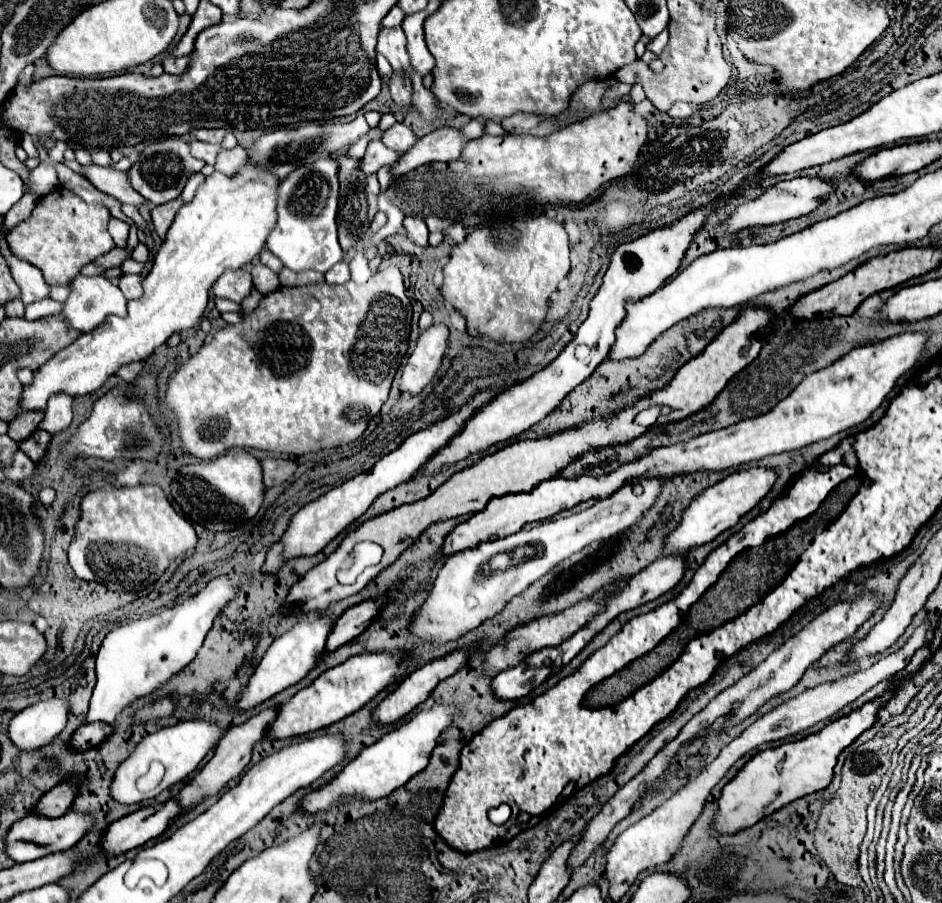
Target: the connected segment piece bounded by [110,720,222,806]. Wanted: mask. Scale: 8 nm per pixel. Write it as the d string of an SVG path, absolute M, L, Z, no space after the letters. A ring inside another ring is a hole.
M204 720L180 722L176 726L166 726L166 728L160 728L158 732L154 732L154 734L148 734L136 746L136 750L114 772L114 778L112 778L112 784L110 784L110 796L114 796L114 800L118 804L126 804L126 806L138 804L142 800L158 796L162 790L170 788L176 782L182 782L190 772L194 772L196 766L200 764L200 760L206 756L206 752L216 746L220 734L222 734L222 730L214 722L204 722ZM152 762L160 762L164 766L164 776L162 776L162 780L158 782L156 788L144 790L138 784L148 774Z

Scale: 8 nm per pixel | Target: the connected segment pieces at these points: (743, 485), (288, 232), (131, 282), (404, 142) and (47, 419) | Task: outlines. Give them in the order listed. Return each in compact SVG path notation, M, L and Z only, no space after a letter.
M748 468L734 472L720 480L718 484L706 488L698 498L692 500L692 504L684 510L680 526L668 536L664 554L686 554L690 548L712 542L718 534L732 528L746 512L750 512L774 486L778 472L768 468Z
M320 158L312 166L294 170L278 188L278 224L266 240L266 248L282 260L290 270L318 270L326 274L344 252L336 234L338 212L338 162L332 158Z
M126 274L120 278L120 290L124 292L126 300L134 300L142 296L142 276L140 274Z
M394 124L392 128L388 128L382 138L380 138L388 148L398 150L400 154L406 152L412 144L414 144L414 134L410 128L406 128L404 124Z
M56 394L56 398L48 400L48 408L44 412L44 420L40 422L40 430L48 434L62 432L72 422L72 398L66 394Z

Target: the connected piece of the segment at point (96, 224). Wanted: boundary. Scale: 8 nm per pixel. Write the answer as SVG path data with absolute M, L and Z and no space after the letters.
M54 188L36 202L30 218L20 222L6 234L10 252L42 270L50 286L68 286L82 266L110 252L116 244L108 234L110 212L102 204L86 204L68 188Z

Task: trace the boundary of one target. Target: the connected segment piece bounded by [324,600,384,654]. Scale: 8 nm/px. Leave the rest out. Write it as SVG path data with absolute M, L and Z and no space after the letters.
M368 600L368 602L362 602L362 604L356 604L352 608L348 608L336 620L336 626L328 634L324 654L330 654L330 652L338 650L342 644L346 644L352 638L356 638L358 634L362 634L368 628L368 624L374 620L378 610L382 608L382 602L384 600Z

